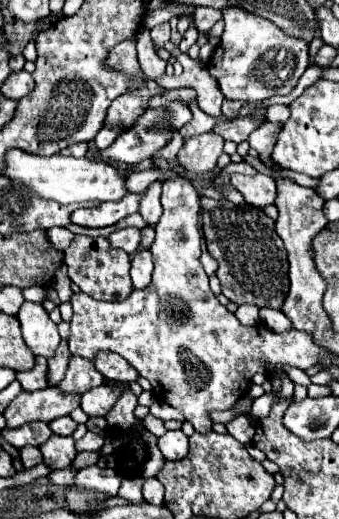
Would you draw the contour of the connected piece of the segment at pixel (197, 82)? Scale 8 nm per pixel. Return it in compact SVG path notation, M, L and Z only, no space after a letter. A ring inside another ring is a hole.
M167 42L163 48L168 50L184 67L184 73L180 77L176 75L162 75L158 79L158 85L164 89L178 89L178 87L190 87L198 95L198 107L208 115L220 115L220 107L224 101L224 95L218 87L218 81L210 75L208 67L200 61L194 61L188 57L188 53L182 53L178 47L173 47L172 42Z

